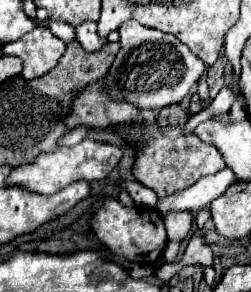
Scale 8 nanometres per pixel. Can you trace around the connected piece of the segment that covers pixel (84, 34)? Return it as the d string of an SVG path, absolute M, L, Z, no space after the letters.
M86 22L76 28L76 40L84 46L86 52L96 52L98 48L104 48L108 44L106 38L100 38L96 32L96 22Z

